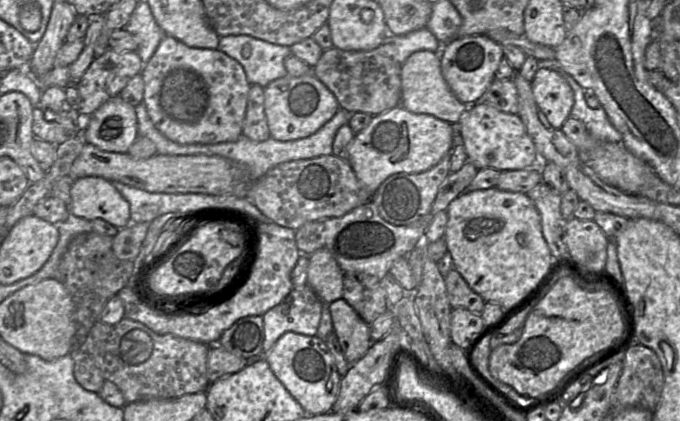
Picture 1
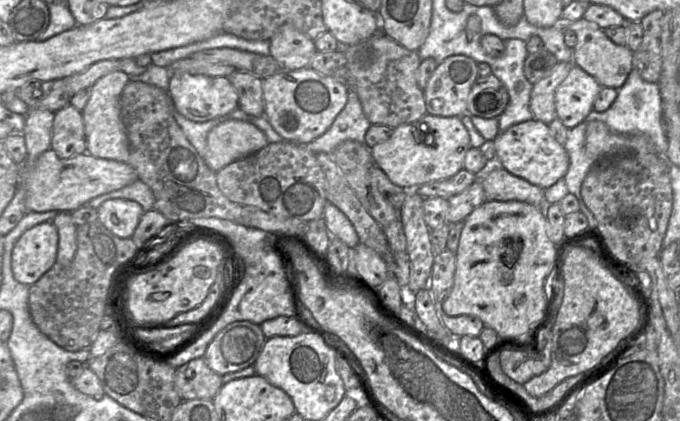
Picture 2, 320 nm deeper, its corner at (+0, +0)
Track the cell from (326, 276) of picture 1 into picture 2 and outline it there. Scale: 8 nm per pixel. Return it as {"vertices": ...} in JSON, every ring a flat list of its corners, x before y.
{"vertices":[[426,113,419,120,400,125,386,141,371,147,375,164,390,181,407,190,452,177,464,168,467,151,471,148,470,136,461,117,443,117]]}

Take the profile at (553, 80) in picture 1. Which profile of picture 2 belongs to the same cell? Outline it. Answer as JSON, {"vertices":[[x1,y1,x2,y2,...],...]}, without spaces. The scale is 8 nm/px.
{"vertices":[[574,65,555,92,556,117,567,128,575,127,593,109,601,88,592,76]]}

